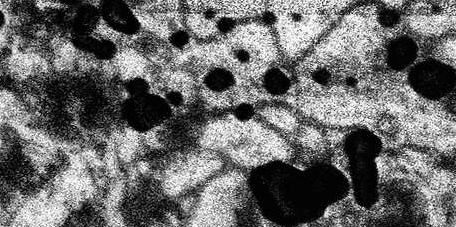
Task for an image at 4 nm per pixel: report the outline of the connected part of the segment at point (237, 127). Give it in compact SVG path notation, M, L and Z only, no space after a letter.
M254 112L213 113L202 118L203 121L195 129L194 148L214 151L227 160L228 166L256 171L255 169L275 169L278 165L287 165L297 157L297 149L292 138L281 135L261 123Z

